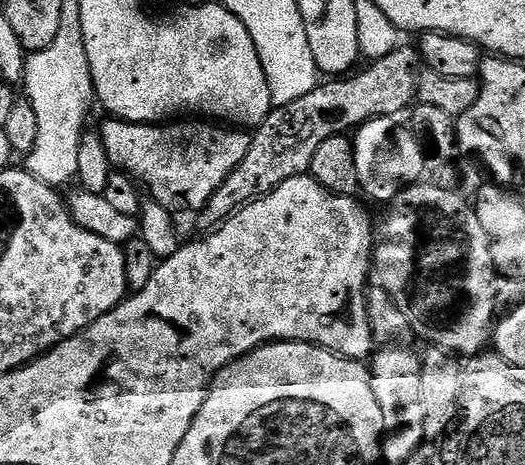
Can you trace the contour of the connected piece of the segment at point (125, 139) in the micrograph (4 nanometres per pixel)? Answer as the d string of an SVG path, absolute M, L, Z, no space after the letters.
M107 117L103 128L101 128L101 134L105 141L105 153L109 153L112 164L118 170L127 172L132 179L142 184L150 198L158 201L161 206L172 209L178 209L178 207L202 209L207 206L213 193L229 177L229 173L245 159L245 153L249 153L251 135L238 126L220 125L215 121L175 122L179 121L131 123L120 117Z

